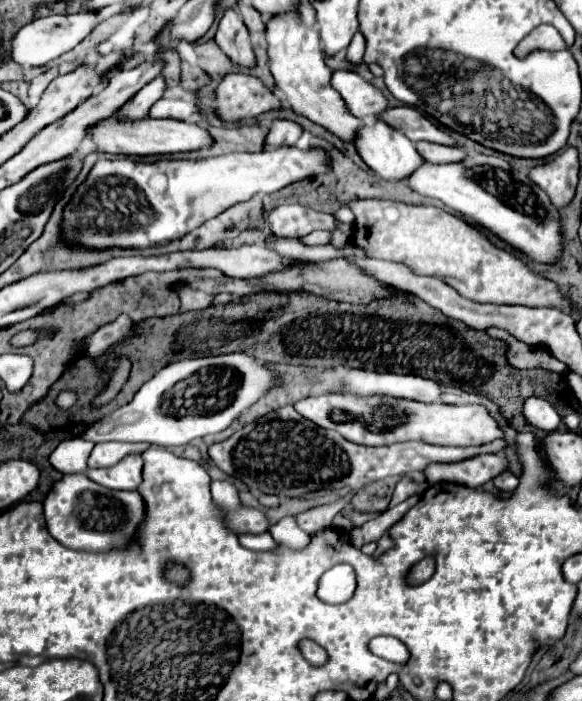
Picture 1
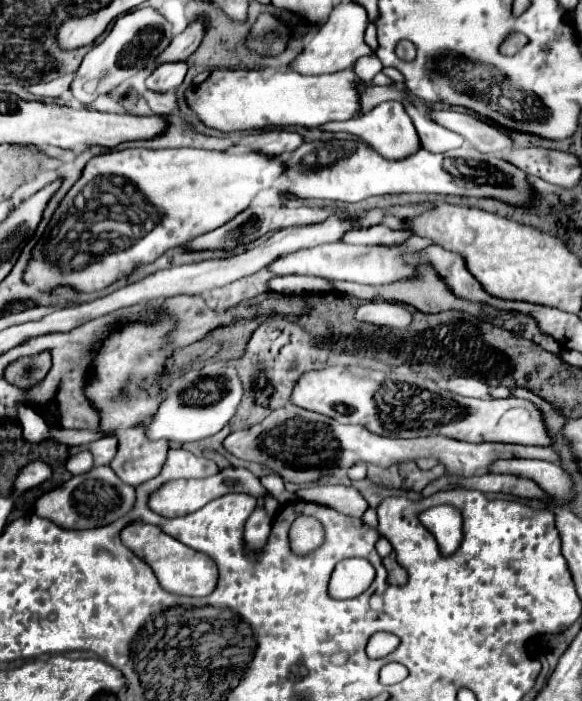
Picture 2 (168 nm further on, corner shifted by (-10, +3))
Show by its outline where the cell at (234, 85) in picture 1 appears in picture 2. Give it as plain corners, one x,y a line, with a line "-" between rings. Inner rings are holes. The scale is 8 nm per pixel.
207,69
201,71
185,91
185,99
199,121
221,133
259,131
267,127
319,127
327,121
347,121
359,111
357,83
349,71
307,77
279,71
263,77
253,69

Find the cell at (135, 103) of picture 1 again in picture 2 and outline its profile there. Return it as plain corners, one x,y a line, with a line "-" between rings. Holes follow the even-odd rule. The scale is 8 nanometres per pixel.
177,61
177,63
161,63
153,75
147,79
147,89
165,93
169,89
177,89
183,83
183,77
187,73
187,61

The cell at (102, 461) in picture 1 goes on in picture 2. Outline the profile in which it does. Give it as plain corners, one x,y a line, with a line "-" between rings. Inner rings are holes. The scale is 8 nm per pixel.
101,437
99,441
93,441
91,445
75,445
69,447
69,455
77,455
81,451
89,451
93,453
93,461
95,465
109,465
111,457
115,457
117,453
117,439
115,437

